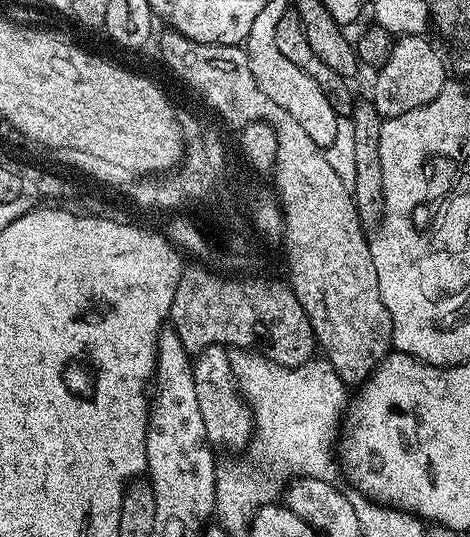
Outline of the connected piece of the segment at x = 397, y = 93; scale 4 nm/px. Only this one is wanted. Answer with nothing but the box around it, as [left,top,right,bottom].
[373,35,447,118]

